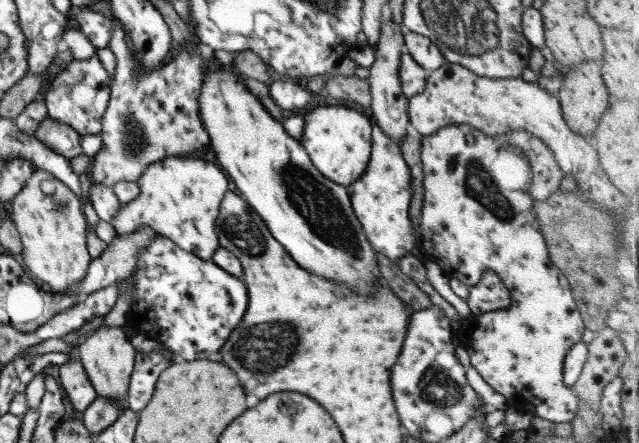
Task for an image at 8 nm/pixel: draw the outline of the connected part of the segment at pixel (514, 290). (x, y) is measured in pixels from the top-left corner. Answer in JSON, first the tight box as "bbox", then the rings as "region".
{"bbox":[419,124,583,423],"region":[[[464,124],[456,126],[444,125],[429,136],[421,137],[420,162],[422,171],[423,199],[421,209],[419,211],[419,233],[421,249],[425,253],[424,258],[433,261],[443,272],[443,277],[449,280],[457,280],[463,285],[472,286],[477,283],[481,277],[483,270],[493,270],[497,277],[503,282],[503,285],[509,292],[510,303],[505,309],[497,311],[485,312],[481,316],[468,315],[462,320],[462,325],[453,333],[456,340],[465,349],[469,357],[470,365],[479,373],[481,379],[499,395],[503,395],[509,401],[509,407],[520,412],[526,412],[532,416],[547,419],[550,422],[565,423],[573,420],[575,412],[577,412],[578,397],[571,388],[565,387],[562,382],[562,365],[566,351],[573,344],[581,339],[583,333],[583,324],[579,311],[575,308],[575,302],[571,297],[566,277],[551,264],[546,243],[541,235],[538,227],[537,219],[535,219],[535,211],[533,211],[533,199],[529,197],[529,184],[531,184],[531,171],[527,159],[522,155],[519,149],[509,147],[503,143],[504,136],[483,135],[481,131],[473,129],[473,127]]]}

